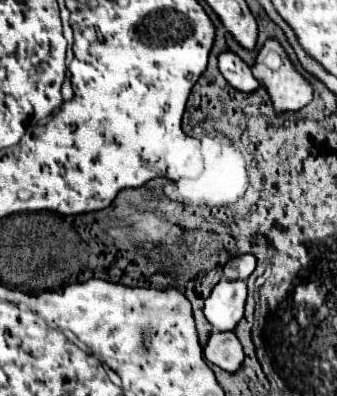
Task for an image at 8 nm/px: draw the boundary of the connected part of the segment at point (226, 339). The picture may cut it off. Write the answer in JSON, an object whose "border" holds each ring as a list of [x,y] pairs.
{"border":[[[213,331],[205,345],[205,357],[209,363],[221,367],[223,371],[237,373],[245,355],[233,331],[227,331],[227,333]]]}

